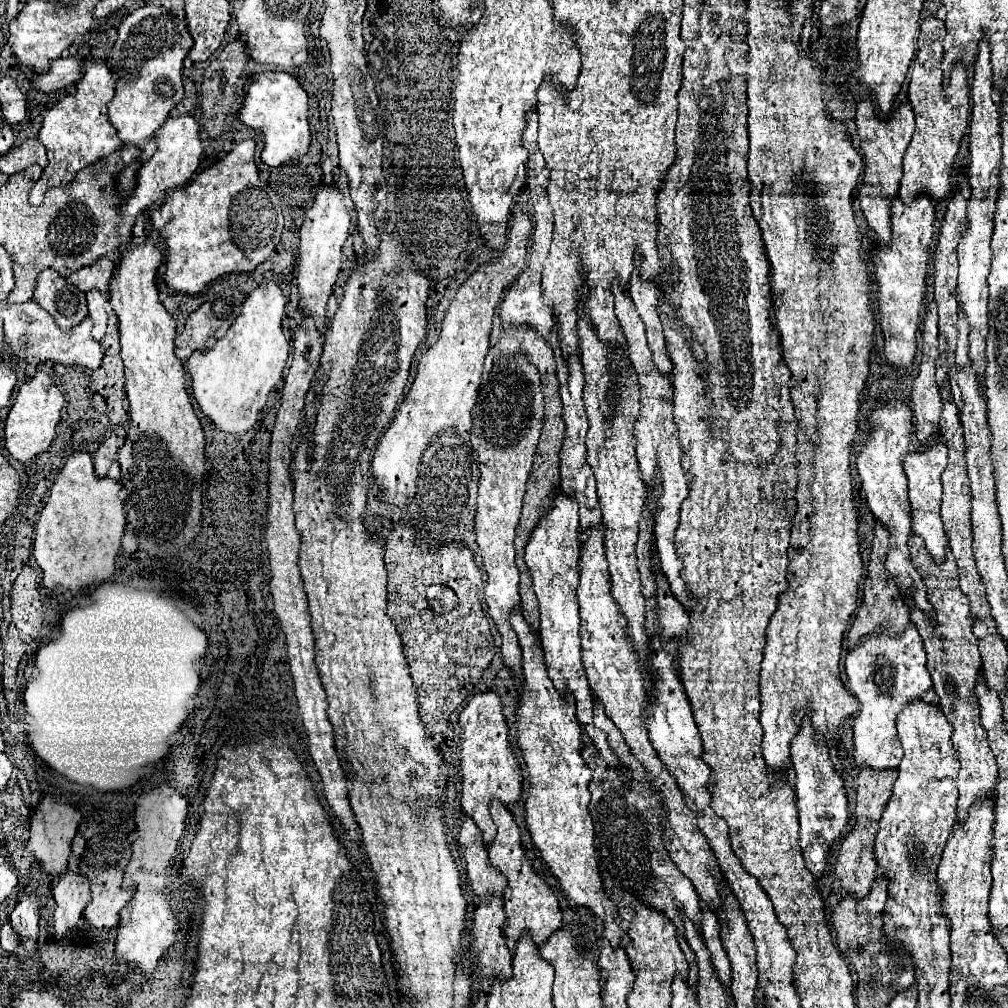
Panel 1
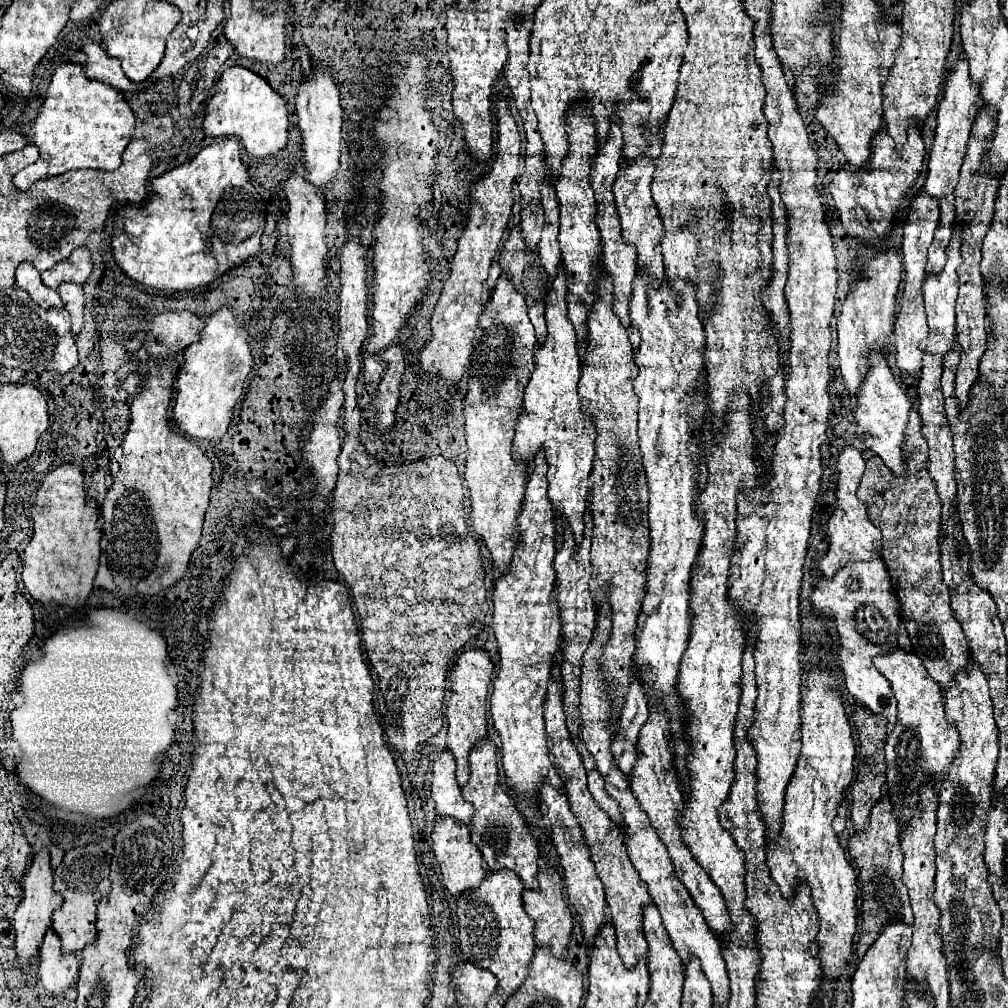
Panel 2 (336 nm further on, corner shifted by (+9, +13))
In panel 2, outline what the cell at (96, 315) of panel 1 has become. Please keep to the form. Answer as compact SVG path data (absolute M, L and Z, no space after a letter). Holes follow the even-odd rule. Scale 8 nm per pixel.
M77 283L59 285L59 295L61 295L61 299L65 303L65 309L69 311L71 321L73 321L71 333L77 335L81 331L81 327L83 327L83 309L85 309L83 285L77 285Z

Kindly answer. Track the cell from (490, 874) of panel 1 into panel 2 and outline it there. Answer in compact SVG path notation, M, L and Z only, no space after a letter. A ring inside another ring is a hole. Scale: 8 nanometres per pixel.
M443 751L433 763L431 795L439 817L451 817L459 825L471 823L473 807L461 797L461 789L455 781L455 761L449 751Z

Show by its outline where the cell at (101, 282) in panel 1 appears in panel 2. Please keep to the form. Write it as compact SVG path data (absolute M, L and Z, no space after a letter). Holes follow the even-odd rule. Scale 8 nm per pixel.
M79 247L65 261L61 261L55 267L43 271L41 277L43 277L43 283L47 287L59 287L65 281L85 283L91 275L91 269L93 269L93 261L91 261L89 249Z

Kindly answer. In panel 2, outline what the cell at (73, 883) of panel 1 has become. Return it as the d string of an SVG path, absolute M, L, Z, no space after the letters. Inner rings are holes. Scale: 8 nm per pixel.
M49 927L39 949L39 979L47 993L53 997L65 997L69 987L79 977L81 955L63 955L59 935Z

